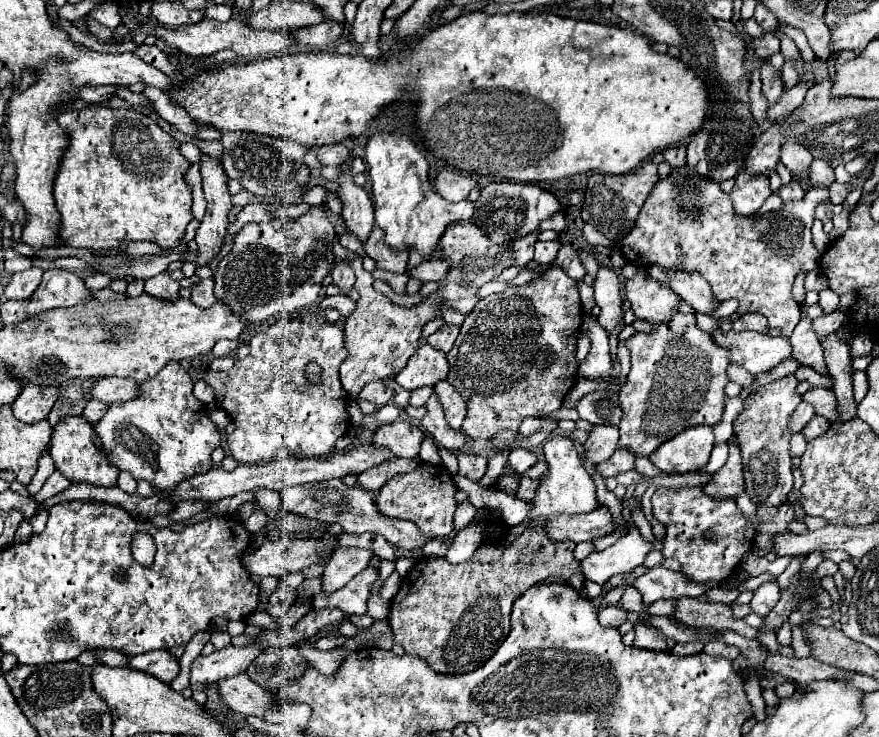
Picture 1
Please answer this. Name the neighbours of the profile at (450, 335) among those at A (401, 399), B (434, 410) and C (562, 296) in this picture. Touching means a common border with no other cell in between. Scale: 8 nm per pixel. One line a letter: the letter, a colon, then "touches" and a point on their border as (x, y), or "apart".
A: apart
B: apart
C: touches (455, 339)

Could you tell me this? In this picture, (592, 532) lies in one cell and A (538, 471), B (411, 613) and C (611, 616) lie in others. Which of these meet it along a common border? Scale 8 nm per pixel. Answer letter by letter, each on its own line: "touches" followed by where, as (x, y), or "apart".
A: apart
B: touches (554, 539)
C: apart

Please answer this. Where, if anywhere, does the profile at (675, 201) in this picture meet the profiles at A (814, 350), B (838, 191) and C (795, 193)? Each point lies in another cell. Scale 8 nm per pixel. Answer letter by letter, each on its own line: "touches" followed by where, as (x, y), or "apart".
A: touches (796, 325)
B: touches (828, 192)
C: touches (795, 200)

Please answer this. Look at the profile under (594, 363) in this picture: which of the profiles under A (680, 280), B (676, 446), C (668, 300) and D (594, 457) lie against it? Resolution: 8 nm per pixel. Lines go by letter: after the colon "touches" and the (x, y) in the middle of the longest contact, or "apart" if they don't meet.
A: apart
B: apart
C: apart
D: apart

